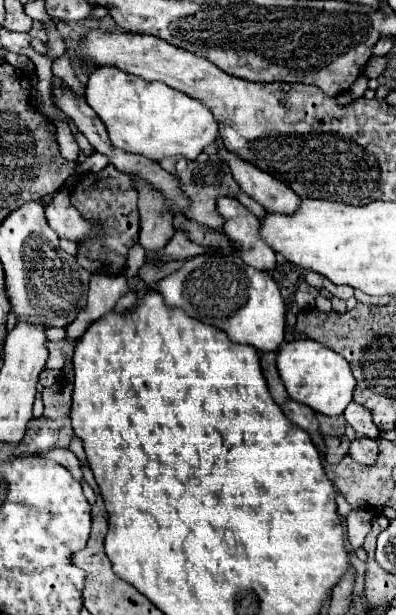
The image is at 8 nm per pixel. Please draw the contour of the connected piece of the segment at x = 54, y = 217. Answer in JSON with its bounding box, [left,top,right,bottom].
[45,187,93,242]

